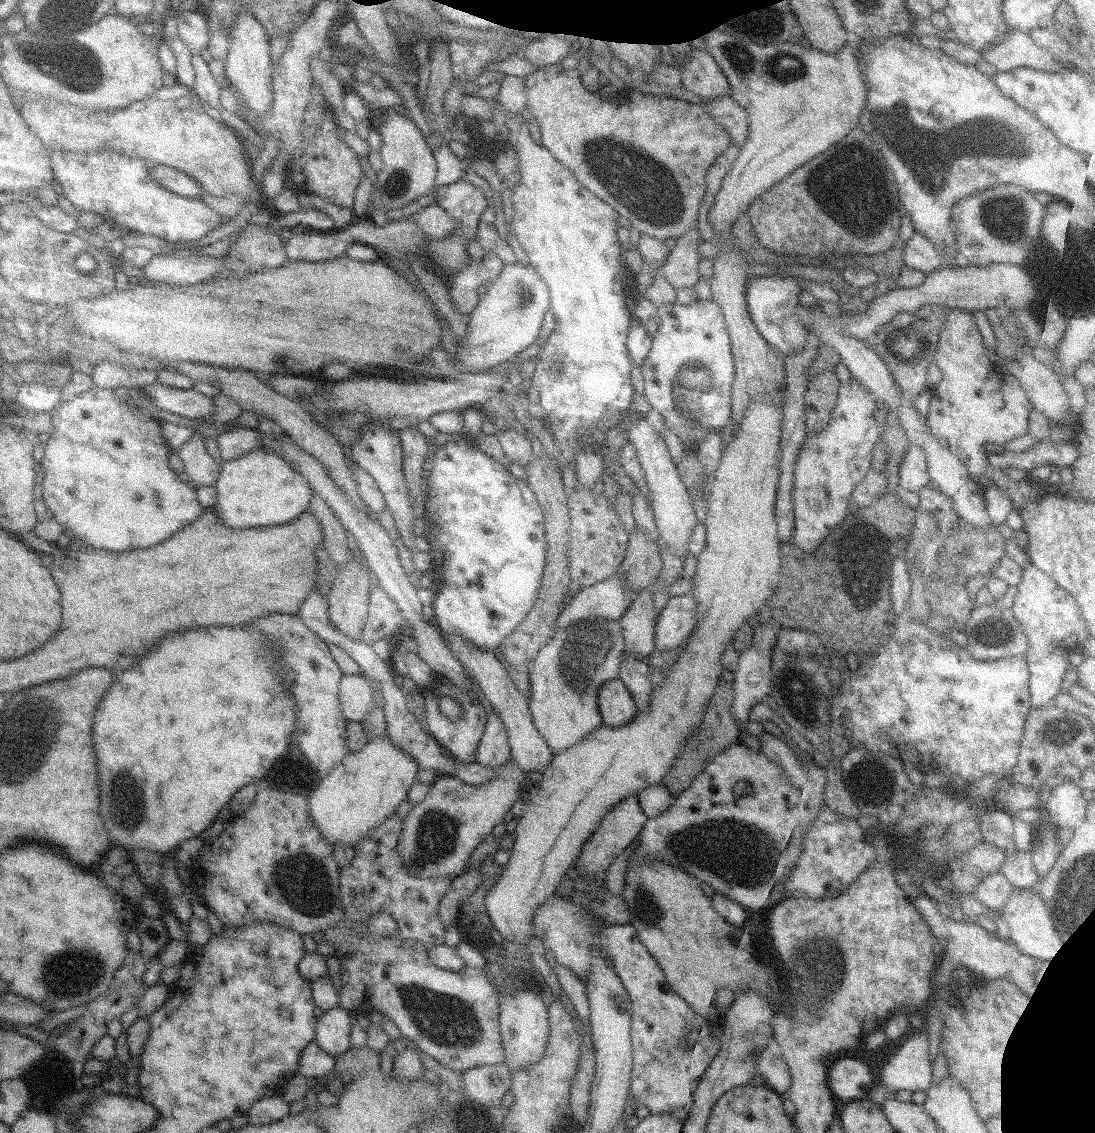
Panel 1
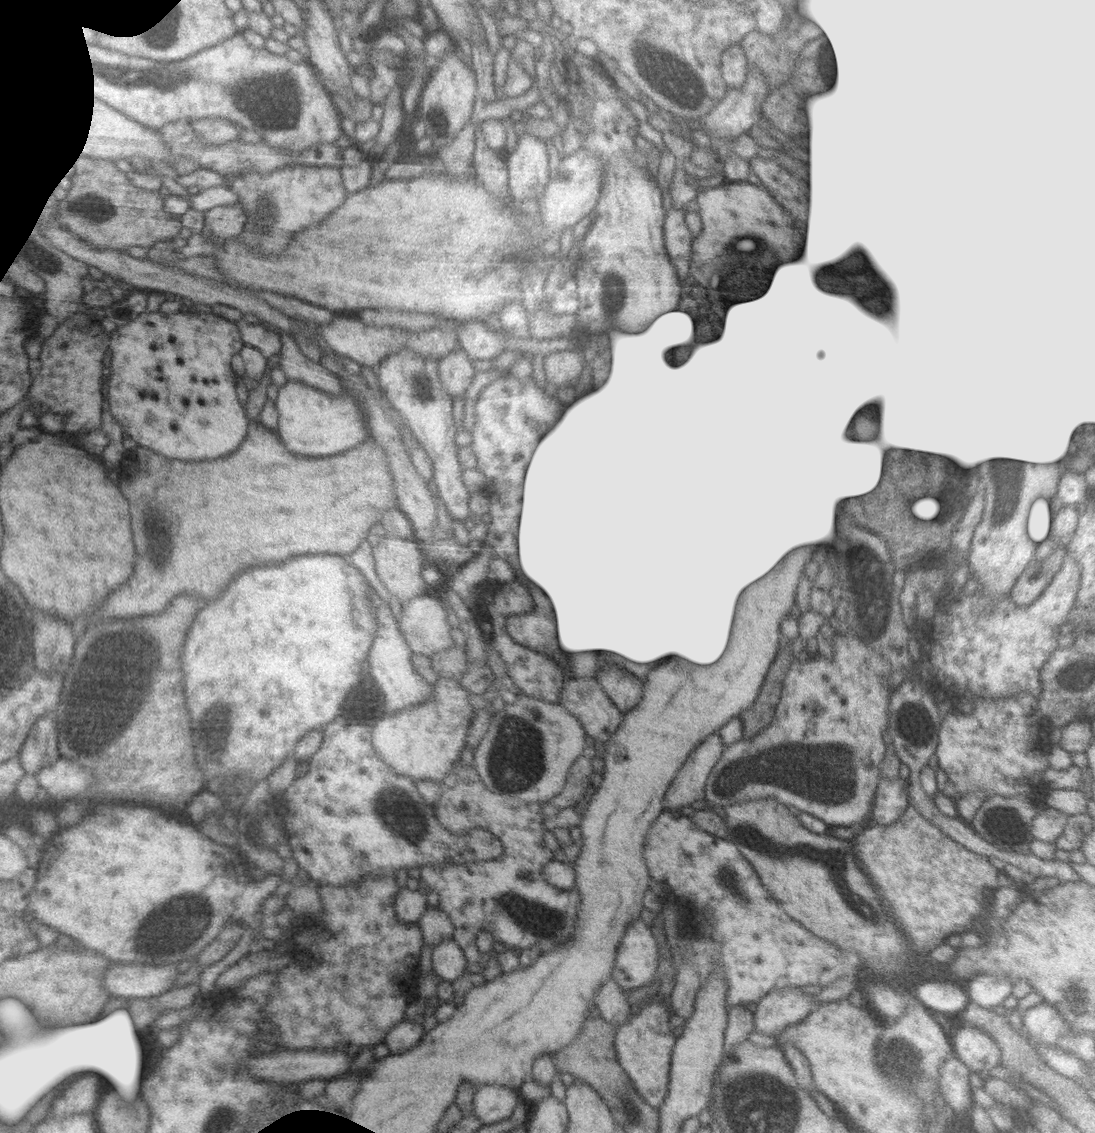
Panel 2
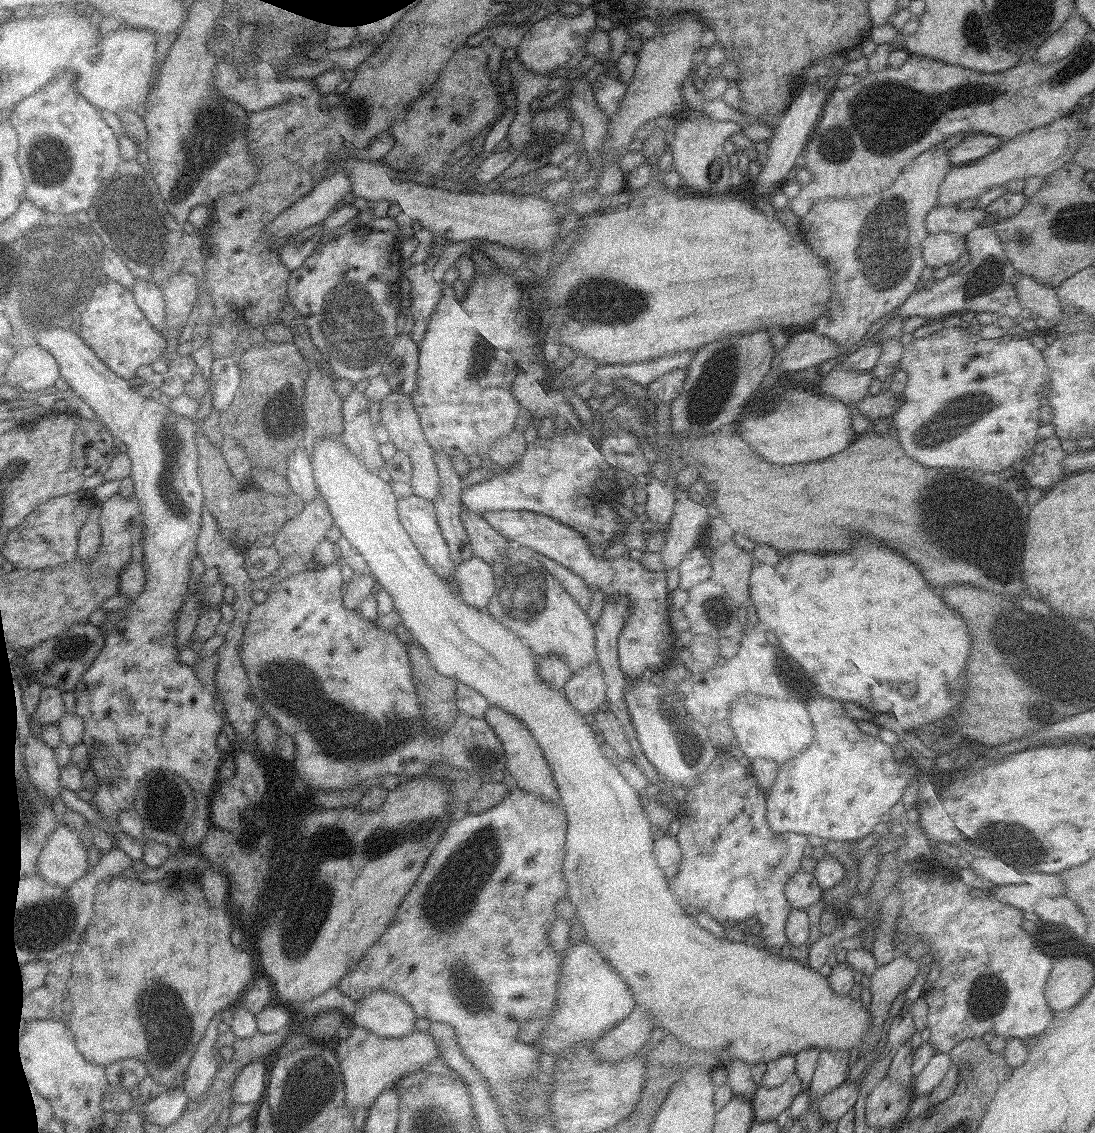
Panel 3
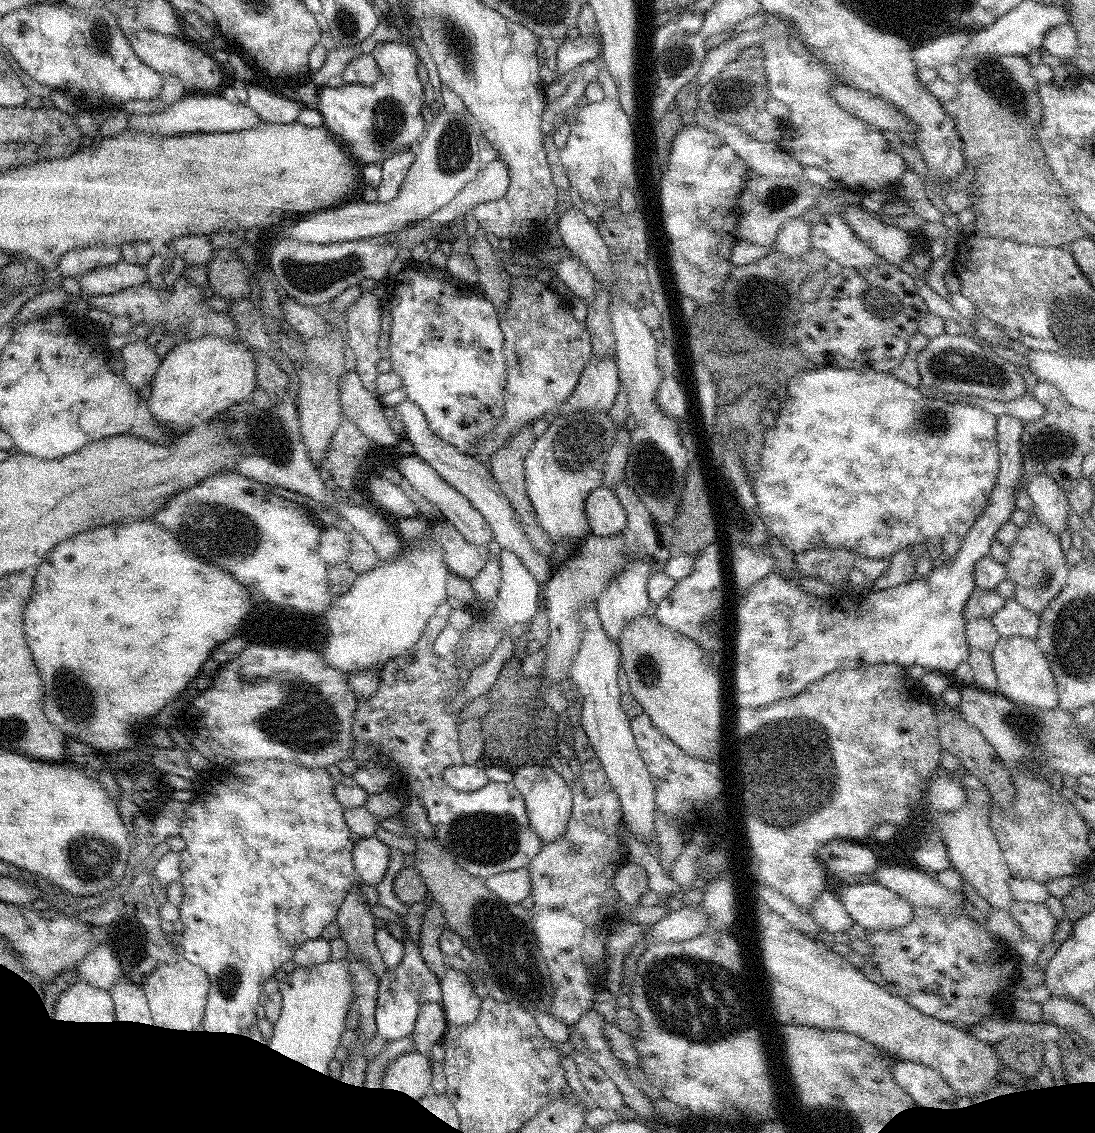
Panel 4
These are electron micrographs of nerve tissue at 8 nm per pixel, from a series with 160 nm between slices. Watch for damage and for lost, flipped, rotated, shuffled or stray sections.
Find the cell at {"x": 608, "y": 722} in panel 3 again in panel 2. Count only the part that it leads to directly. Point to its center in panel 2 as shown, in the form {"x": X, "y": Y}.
{"x": 580, "y": 779}

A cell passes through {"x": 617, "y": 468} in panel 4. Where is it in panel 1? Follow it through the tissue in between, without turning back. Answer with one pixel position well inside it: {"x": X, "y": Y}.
{"x": 639, "y": 626}

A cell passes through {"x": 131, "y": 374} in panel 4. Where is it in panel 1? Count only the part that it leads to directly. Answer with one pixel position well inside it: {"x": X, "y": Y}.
{"x": 200, "y": 465}

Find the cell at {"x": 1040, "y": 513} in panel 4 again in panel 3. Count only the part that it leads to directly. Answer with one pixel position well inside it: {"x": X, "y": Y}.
{"x": 41, "y": 768}

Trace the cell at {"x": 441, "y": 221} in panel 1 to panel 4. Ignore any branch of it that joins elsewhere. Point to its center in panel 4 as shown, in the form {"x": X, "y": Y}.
{"x": 366, "y": 70}

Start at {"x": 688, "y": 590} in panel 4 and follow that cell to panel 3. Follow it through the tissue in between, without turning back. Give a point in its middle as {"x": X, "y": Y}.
{"x": 334, "y": 680}

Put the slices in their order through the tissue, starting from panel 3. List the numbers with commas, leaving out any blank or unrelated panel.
3, 2, 1, 4

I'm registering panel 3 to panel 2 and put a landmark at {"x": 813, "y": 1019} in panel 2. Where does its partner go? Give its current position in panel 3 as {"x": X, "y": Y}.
{"x": 375, "y": 1040}

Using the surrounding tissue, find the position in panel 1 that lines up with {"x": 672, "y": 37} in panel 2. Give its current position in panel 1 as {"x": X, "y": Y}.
{"x": 649, "y": 151}

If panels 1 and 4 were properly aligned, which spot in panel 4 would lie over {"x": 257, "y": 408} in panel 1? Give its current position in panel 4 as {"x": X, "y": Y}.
{"x": 215, "y": 275}

